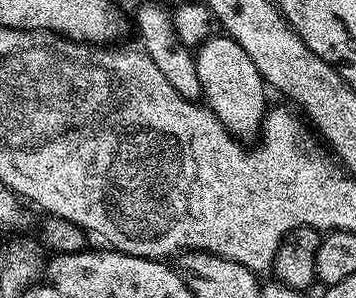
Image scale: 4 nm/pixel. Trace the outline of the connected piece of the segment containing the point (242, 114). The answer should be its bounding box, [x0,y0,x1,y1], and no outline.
[194,33,269,141]

